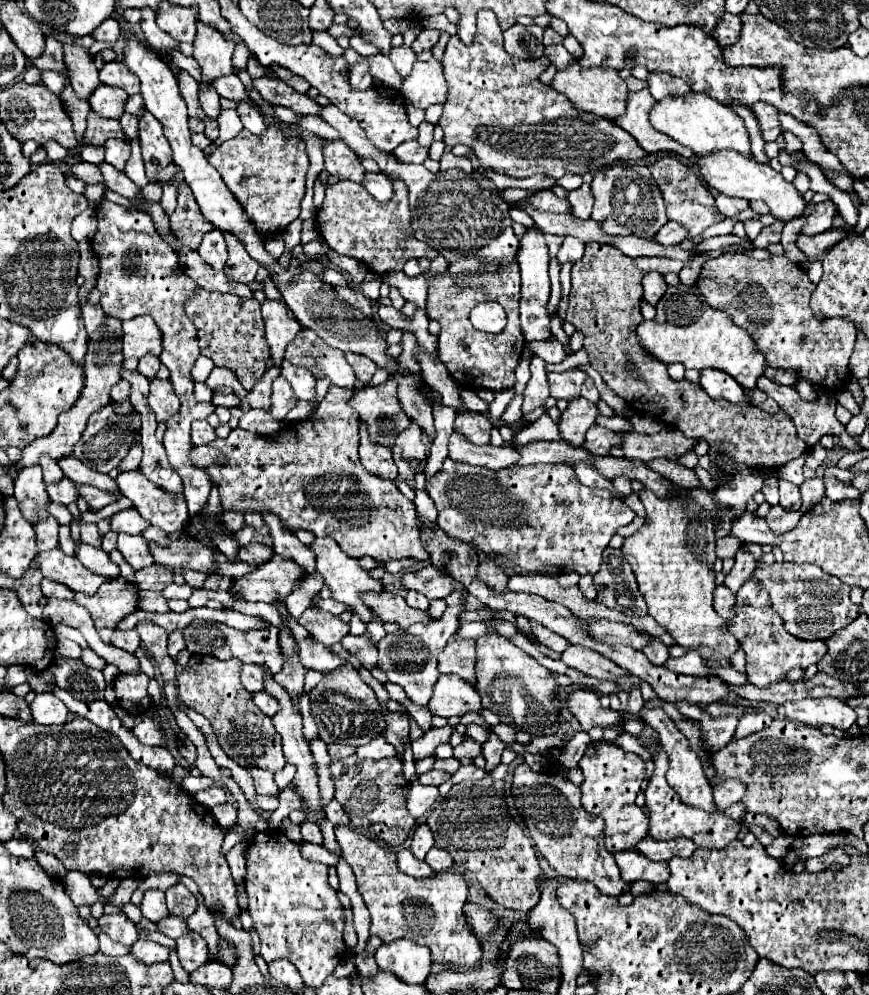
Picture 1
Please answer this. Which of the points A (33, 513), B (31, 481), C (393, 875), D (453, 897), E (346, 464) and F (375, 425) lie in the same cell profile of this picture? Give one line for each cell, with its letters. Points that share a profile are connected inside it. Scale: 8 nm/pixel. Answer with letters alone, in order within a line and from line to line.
A B
C D
E
F

